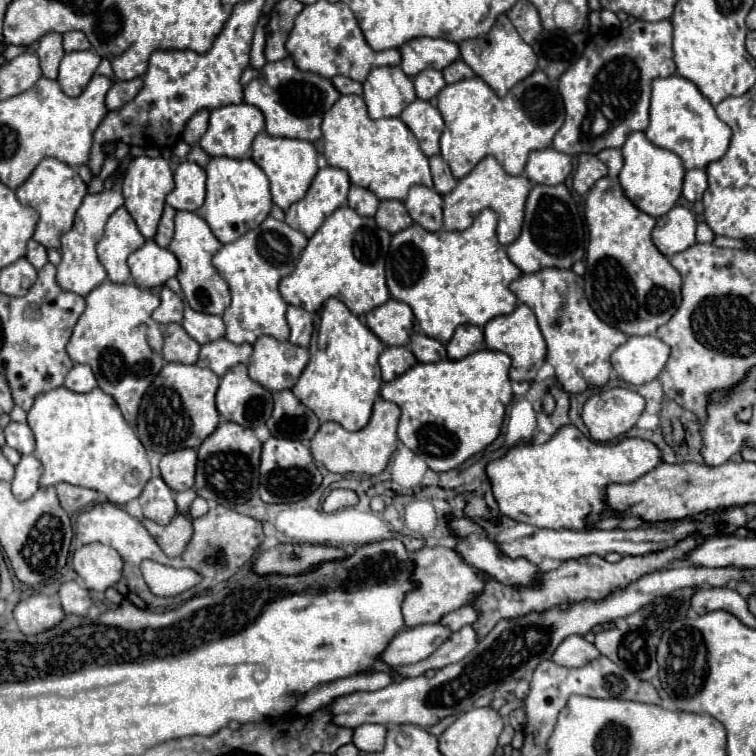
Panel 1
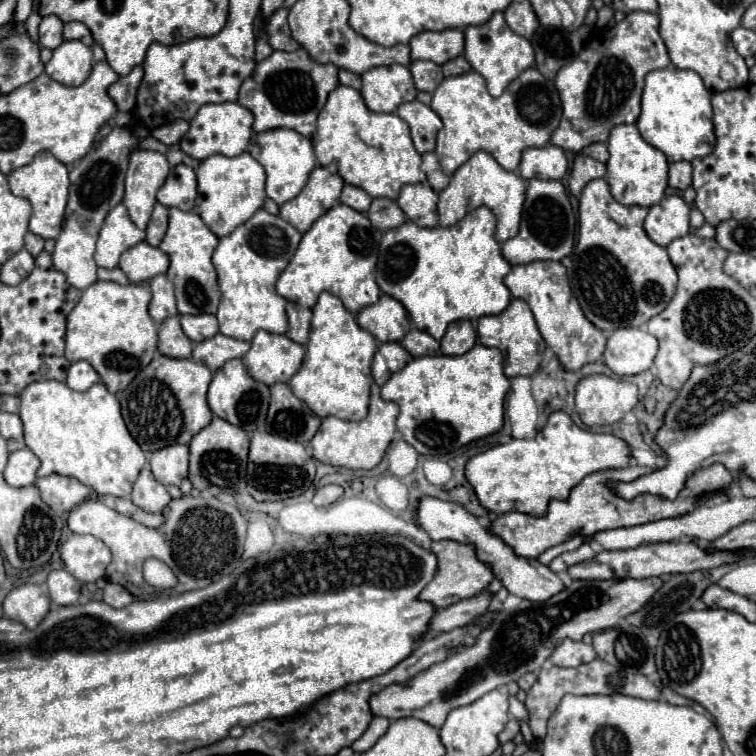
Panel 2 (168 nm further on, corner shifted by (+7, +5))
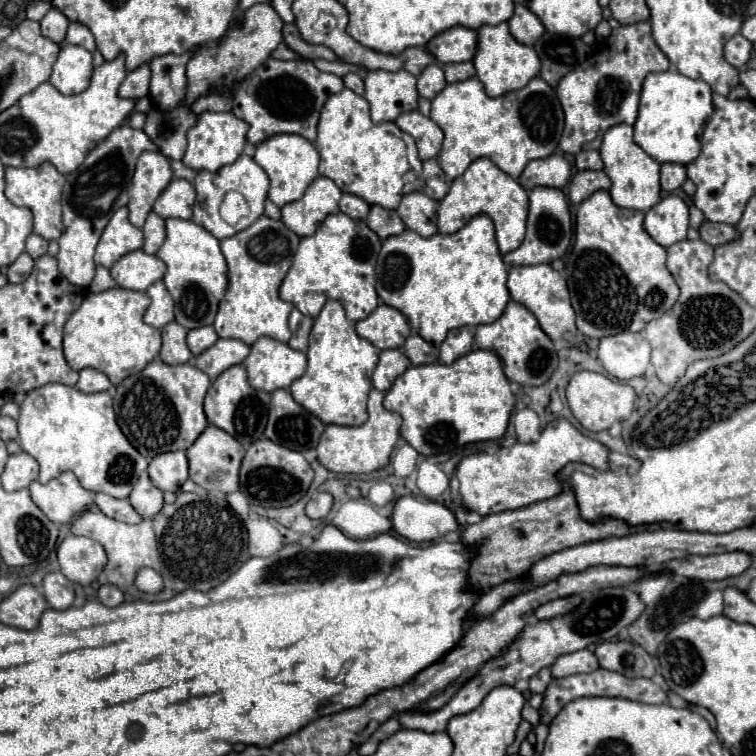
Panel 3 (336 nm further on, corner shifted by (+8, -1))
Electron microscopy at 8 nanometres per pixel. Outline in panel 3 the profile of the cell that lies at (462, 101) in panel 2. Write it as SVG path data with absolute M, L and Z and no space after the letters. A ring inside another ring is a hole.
M476 77L450 83L432 99L430 117L444 131L438 163L444 169L448 183L460 177L478 157L492 159L504 173L518 179L528 161L548 157L558 149L564 127L564 113L556 91L540 77L534 77L526 87L496 99L484 93L484 85Z

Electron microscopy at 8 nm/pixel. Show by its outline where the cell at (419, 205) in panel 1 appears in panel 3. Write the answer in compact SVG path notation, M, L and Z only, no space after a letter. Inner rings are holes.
M414 191L402 197L400 207L396 209L404 225L422 237L430 237L438 233L438 223L436 223L436 211L438 211L438 201L428 197L424 191Z

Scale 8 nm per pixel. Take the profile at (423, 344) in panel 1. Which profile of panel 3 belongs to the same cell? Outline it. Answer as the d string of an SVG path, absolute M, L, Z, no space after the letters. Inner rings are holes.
M410 335L404 345L404 353L408 355L412 365L436 363L438 361L438 347L424 341L420 335Z

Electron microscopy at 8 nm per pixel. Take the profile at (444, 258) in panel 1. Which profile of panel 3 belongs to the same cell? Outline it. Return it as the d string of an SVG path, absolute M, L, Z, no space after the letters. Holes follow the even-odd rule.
M476 215L452 235L436 233L432 237L420 237L416 231L406 229L400 235L388 237L378 255L376 293L386 305L396 307L400 313L406 315L412 329L422 339L428 339L428 343L432 345L440 345L450 329L494 323L504 313L510 301L506 277L508 267L502 261L502 253L494 237L494 223L488 215Z

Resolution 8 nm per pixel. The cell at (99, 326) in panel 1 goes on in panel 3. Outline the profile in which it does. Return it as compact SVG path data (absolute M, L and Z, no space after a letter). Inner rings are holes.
M114 287L114 289L102 291L102 293L88 293L84 297L82 305L78 307L78 311L72 313L64 325L64 355L66 355L68 365L74 371L92 367L92 369L104 373L114 387L118 387L128 375L140 373L152 359L158 357L160 345L162 345L160 329L146 325L142 319L148 305L150 305L150 299L144 291L128 291L122 287Z

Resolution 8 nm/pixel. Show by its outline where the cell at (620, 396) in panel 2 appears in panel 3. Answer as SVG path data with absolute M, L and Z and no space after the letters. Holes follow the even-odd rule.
M578 371L576 375L572 375L572 379L566 387L566 399L568 399L568 405L574 413L574 417L580 421L580 425L584 429L596 433L596 431L610 429L612 423L624 421L630 417L630 413L634 409L634 401L636 401L636 391L630 385L618 383L600 373Z

